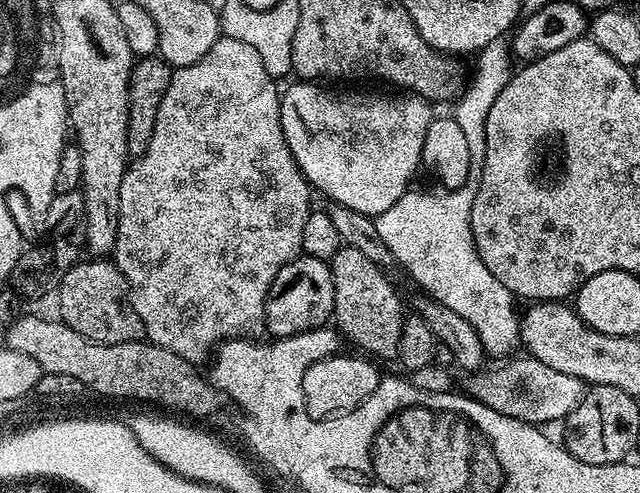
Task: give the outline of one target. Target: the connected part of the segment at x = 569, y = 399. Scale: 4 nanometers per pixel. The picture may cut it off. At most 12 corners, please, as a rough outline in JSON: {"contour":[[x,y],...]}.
{"contour":[[523,355],[465,392],[508,418],[568,416],[585,382]]}

